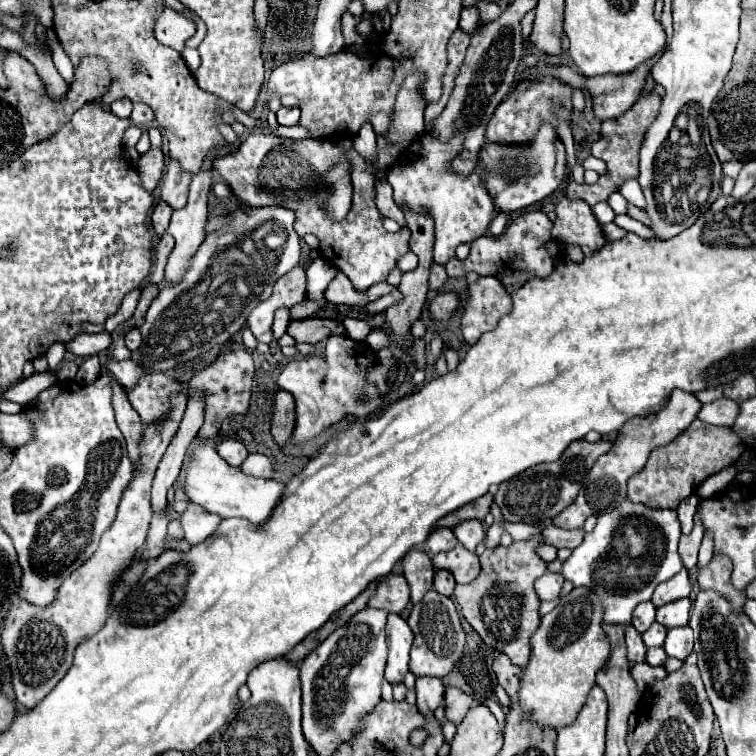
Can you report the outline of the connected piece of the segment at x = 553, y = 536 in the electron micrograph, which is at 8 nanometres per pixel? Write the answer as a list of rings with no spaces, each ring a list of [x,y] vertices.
[[[550,525],[550,527],[546,527],[546,529],[542,531],[544,543],[546,543],[546,545],[552,545],[552,547],[556,547],[556,549],[560,549],[560,547],[574,549],[576,545],[582,543],[584,535],[586,535],[584,529],[566,531],[566,529],[558,529],[558,527],[554,527],[554,525]]]

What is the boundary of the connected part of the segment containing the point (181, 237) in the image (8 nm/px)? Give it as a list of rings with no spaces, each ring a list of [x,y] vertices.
[[[212,167],[202,169],[198,175],[194,175],[192,183],[190,183],[190,195],[188,195],[188,203],[184,209],[174,211],[172,219],[170,219],[170,227],[168,233],[176,239],[176,245],[168,257],[168,265],[166,265],[166,273],[164,273],[164,283],[166,285],[176,285],[180,283],[180,279],[184,277],[184,271],[188,267],[188,259],[192,259],[192,255],[198,251],[200,243],[204,241],[204,227],[206,227],[206,215],[208,215],[208,191],[212,187]]]

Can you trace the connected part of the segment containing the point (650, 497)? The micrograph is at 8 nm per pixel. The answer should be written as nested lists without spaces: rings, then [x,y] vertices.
[[[692,421],[670,445],[650,453],[646,467],[628,481],[628,499],[652,509],[676,509],[678,503],[696,493],[698,485],[724,467],[734,465],[744,453],[744,443],[730,427]]]

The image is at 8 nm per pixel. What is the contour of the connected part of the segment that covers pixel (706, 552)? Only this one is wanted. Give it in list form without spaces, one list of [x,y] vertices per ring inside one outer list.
[[[708,531],[704,533],[702,545],[700,545],[700,557],[698,557],[698,567],[704,567],[712,559],[712,535]]]

